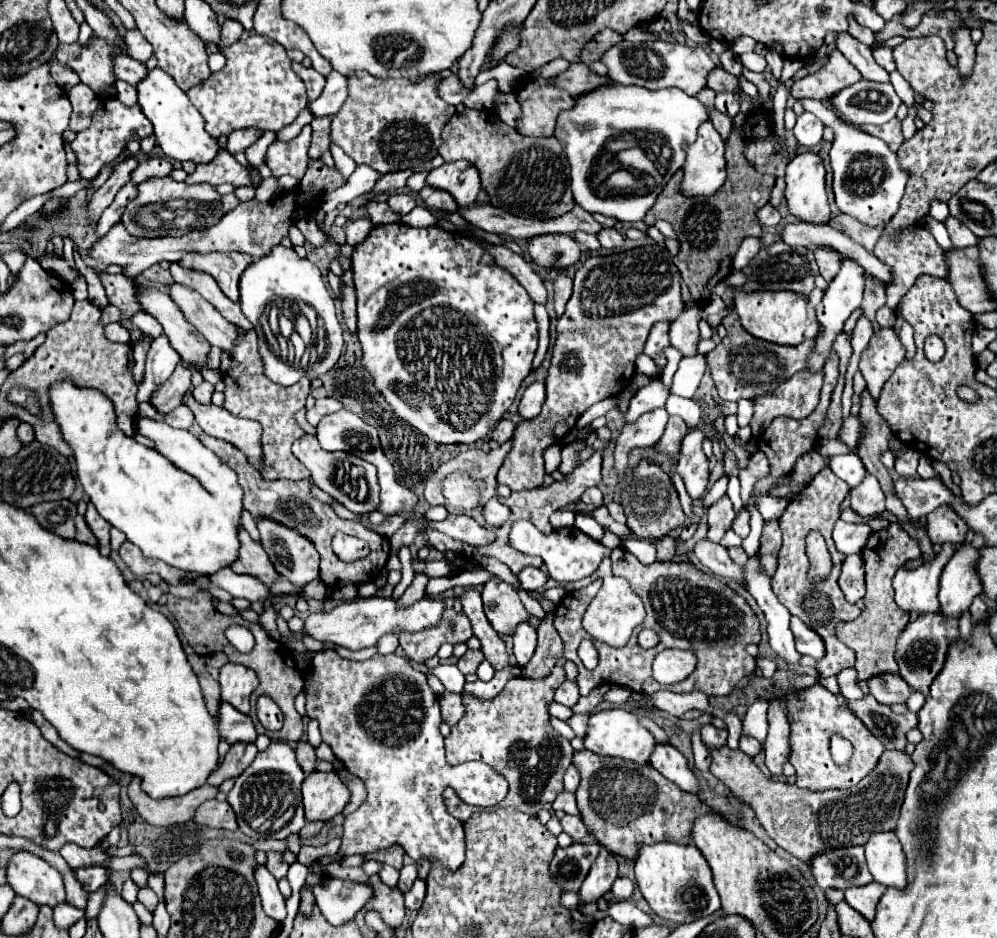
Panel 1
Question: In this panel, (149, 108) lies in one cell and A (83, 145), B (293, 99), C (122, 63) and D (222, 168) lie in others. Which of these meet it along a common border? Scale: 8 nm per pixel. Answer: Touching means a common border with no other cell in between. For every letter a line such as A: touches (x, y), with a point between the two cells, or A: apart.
A: touches (146, 117)
B: touches (201, 116)
C: touches (141, 78)
D: touches (209, 161)

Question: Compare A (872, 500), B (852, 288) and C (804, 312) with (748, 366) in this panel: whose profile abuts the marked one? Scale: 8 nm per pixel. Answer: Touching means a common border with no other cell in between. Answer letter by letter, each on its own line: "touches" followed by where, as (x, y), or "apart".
A: apart
B: touches (810, 353)
C: touches (767, 340)

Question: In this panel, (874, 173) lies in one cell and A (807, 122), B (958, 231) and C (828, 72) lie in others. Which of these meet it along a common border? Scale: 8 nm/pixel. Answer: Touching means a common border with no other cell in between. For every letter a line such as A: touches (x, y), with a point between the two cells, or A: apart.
A: touches (816, 116)
B: apart
C: touches (814, 98)

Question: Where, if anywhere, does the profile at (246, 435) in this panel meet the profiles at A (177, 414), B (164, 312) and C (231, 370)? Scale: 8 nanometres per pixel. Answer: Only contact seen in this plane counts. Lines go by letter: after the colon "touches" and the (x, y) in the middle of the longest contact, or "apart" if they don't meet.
A: touches (191, 410)
B: apart
C: touches (260, 433)

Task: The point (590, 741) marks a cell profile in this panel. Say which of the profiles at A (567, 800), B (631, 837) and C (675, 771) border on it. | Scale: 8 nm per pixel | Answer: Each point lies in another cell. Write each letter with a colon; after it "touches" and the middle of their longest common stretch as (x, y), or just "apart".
A: apart
B: touches (615, 756)
C: touches (652, 751)

